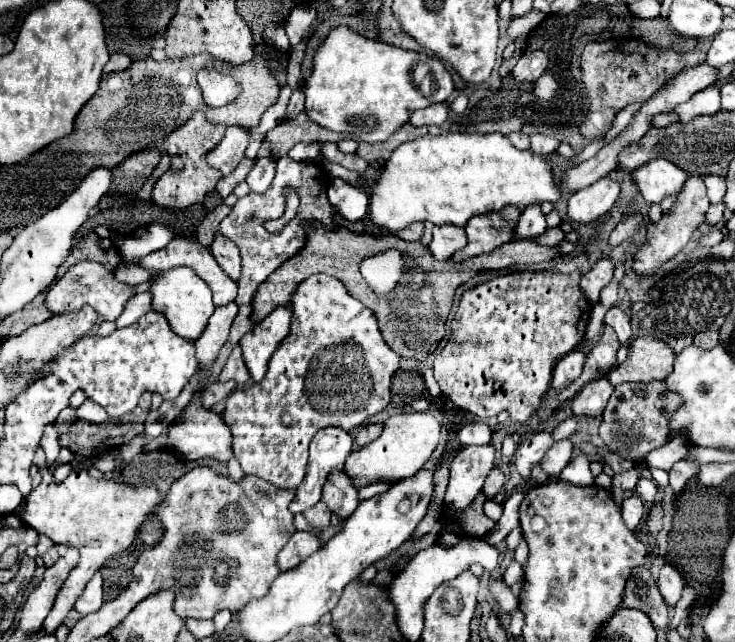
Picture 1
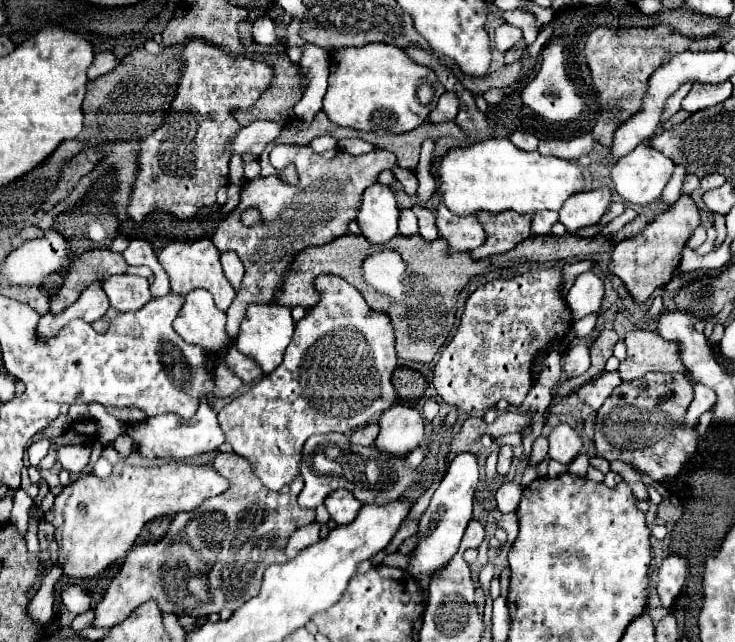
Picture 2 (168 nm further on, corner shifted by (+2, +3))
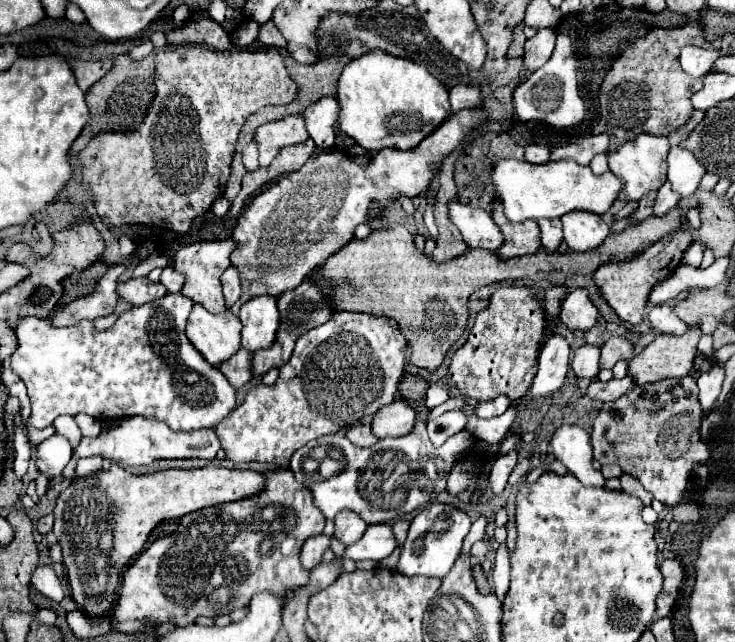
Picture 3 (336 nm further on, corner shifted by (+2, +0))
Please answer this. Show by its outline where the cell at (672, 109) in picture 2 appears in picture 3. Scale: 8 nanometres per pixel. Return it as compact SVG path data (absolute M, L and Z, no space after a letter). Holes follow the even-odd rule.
M638 135L634 141L624 143L616 153L608 153L610 171L624 183L622 195L626 201L640 201L648 191L658 191L666 183L666 157L670 143L666 137Z

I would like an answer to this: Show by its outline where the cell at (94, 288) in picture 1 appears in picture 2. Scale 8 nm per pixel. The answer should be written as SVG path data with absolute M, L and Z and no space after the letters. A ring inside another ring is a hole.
M130 274L110 276L102 284L104 292L110 298L110 306L120 312L140 310L146 302L152 300L148 280L140 276L130 276Z

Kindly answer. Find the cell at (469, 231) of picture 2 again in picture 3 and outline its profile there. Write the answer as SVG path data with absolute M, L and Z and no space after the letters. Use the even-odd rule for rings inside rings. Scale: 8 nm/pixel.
M454 199L448 203L448 209L452 223L460 229L468 247L478 247L486 251L496 251L500 247L502 233L488 211L464 205Z

